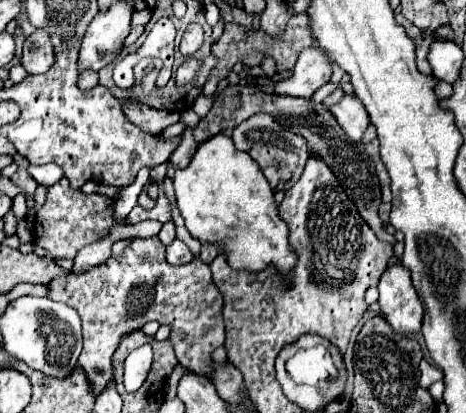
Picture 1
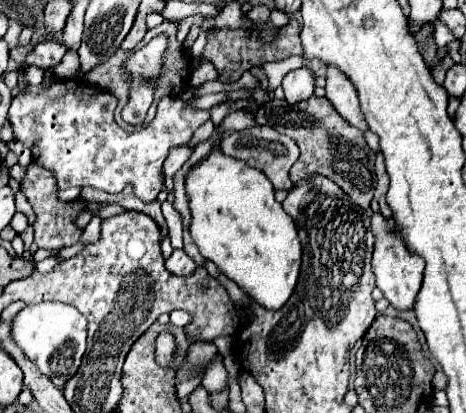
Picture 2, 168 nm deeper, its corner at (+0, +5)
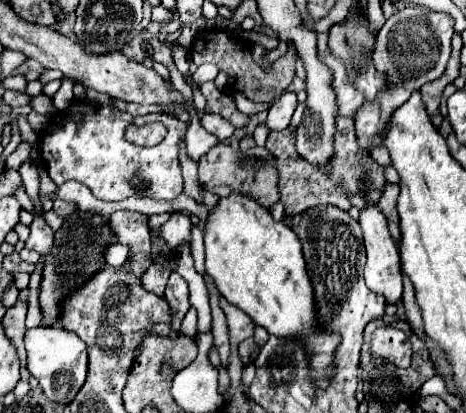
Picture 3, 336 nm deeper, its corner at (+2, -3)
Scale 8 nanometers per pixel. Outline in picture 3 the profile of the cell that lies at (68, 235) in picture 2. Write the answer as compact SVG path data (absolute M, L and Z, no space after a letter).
M35 216L33 224L31 224L31 234L25 242L25 248L35 250L43 256L51 250L51 244L53 244L53 230L47 226L43 216Z

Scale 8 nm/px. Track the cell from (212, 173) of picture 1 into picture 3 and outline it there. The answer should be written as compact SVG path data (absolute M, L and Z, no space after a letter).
M229 196L227 200L219 200L219 206L213 208L211 216L209 216L209 222L205 224L205 266L207 266L207 274L215 280L219 292L237 308L241 308L257 326L263 326L269 334L273 336L281 336L281 338L295 338L295 340L301 340L305 350L307 350L307 358L309 358L309 378L311 382L317 386L317 388L327 388L335 376L335 364L331 362L335 358L335 350L341 342L339 334L337 332L327 332L321 324L319 324L319 316L317 316L317 308L315 308L315 294L313 294L313 286L311 286L311 278L307 274L307 268L305 268L305 258L303 258L303 248L301 248L301 242L297 238L297 234L283 222L275 222L273 216L269 214L269 210L265 208L259 208L259 204L255 204L253 200L247 200L247 198L241 198L241 196Z

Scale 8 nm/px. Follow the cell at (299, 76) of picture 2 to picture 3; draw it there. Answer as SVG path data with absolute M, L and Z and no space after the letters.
M283 92L283 96L279 96L269 108L267 128L269 130L283 130L283 128L287 128L295 108L297 108L297 96L293 92Z

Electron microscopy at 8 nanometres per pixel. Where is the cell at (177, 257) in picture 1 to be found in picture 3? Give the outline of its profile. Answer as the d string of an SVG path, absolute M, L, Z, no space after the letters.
M171 272L171 276L169 276L165 300L171 308L171 330L181 334L181 322L183 322L183 316L187 314L187 310L191 308L191 304L189 304L187 282L177 272Z

